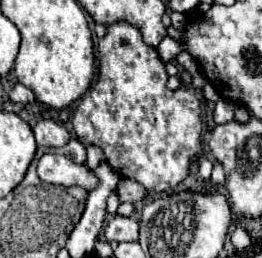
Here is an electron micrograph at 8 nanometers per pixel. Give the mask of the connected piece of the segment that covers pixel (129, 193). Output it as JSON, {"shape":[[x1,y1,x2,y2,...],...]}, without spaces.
{"shape":[[125,182,125,188,117,186,115,192,119,196,119,202,131,202,131,204,135,204,147,196,145,190,137,182]]}

